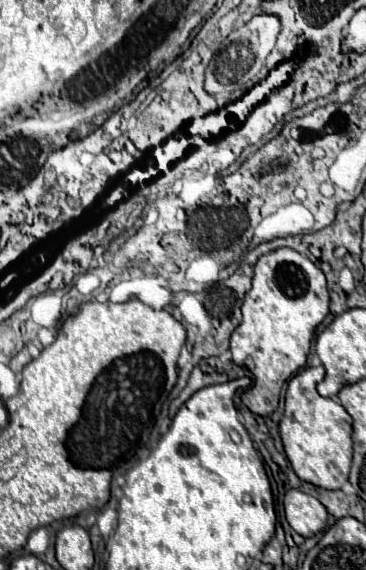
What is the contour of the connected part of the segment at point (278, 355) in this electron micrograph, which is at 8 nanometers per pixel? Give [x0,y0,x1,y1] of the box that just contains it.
[231,248,329,416]

